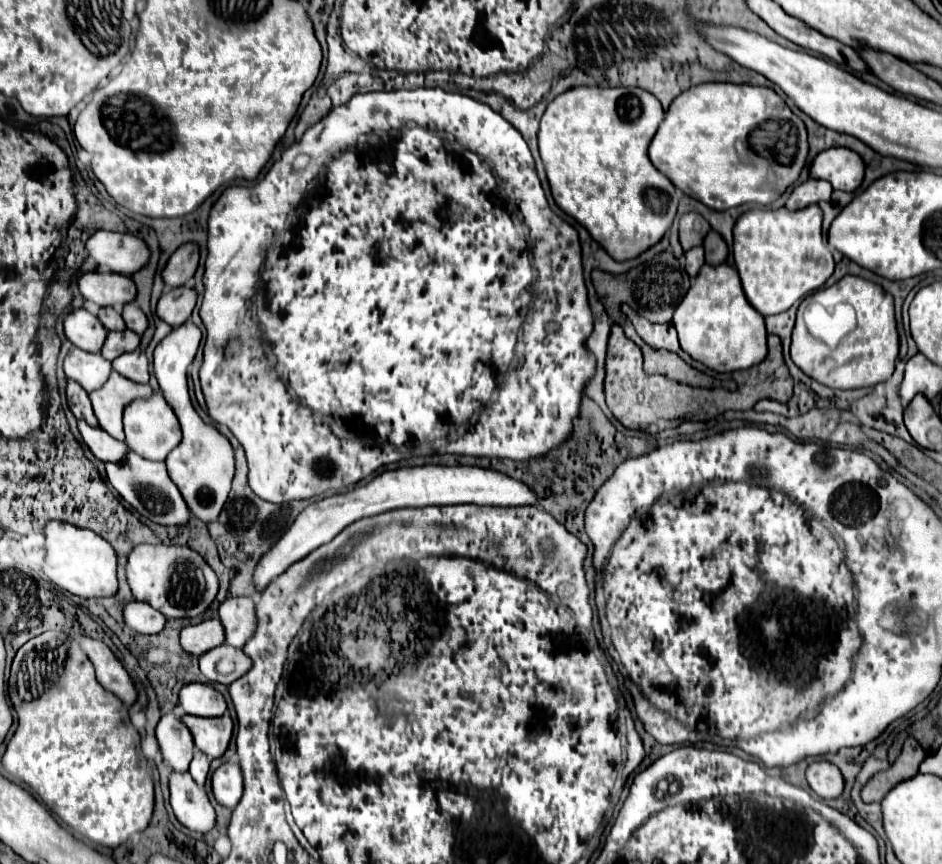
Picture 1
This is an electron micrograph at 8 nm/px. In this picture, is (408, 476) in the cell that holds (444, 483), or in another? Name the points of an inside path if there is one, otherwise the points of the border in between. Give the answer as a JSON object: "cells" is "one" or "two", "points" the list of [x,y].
{"cells":"one","points":[[432,479]]}

